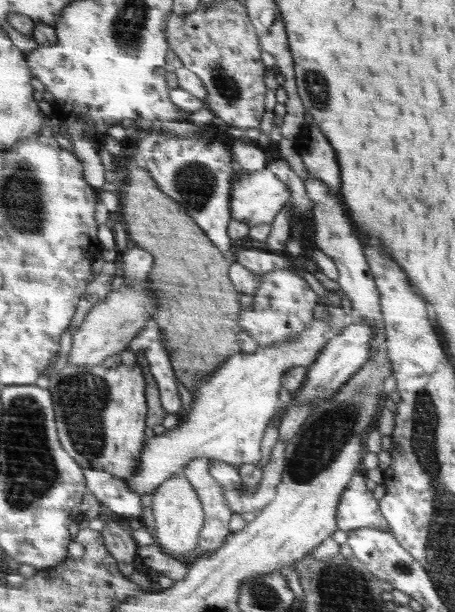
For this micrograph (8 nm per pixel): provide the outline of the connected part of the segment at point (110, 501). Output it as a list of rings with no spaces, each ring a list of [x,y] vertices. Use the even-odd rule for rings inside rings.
[[[85,469],[85,473],[88,488],[109,511],[138,518],[144,514],[146,508],[141,495],[131,489],[124,478],[103,469]]]

